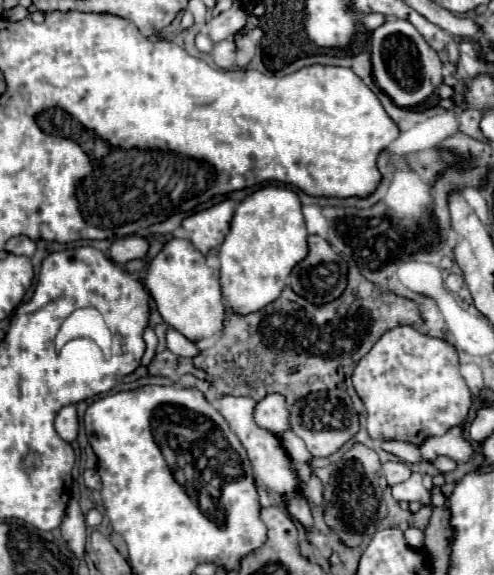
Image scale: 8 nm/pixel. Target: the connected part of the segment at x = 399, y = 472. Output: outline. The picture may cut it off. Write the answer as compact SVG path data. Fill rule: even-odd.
M389 461L383 465L383 473L385 473L385 479L389 485L395 485L395 483L401 483L401 481L407 481L409 475L411 475L411 469L407 463L403 461Z

